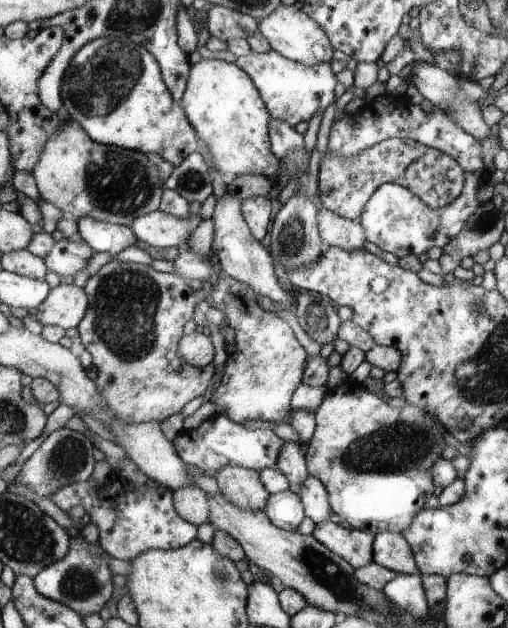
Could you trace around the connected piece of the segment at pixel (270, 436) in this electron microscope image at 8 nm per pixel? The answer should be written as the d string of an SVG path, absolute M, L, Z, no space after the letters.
M214 415L206 419L199 428L184 430L172 444L185 464L195 465L206 475L214 477L226 465L244 466L258 472L264 468L273 468L277 465L285 441L272 429L248 430L244 425L228 419L228 416Z

